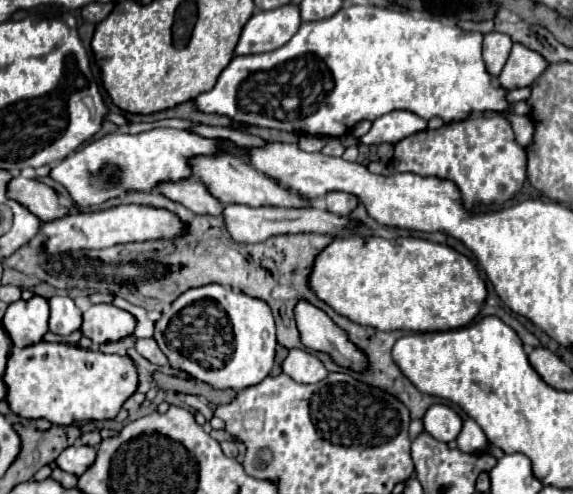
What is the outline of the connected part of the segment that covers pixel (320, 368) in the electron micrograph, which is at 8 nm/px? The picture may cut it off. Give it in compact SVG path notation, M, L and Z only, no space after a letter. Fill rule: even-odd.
M289 349L283 361L283 373L287 373L297 383L317 383L327 377L325 365L305 349Z

